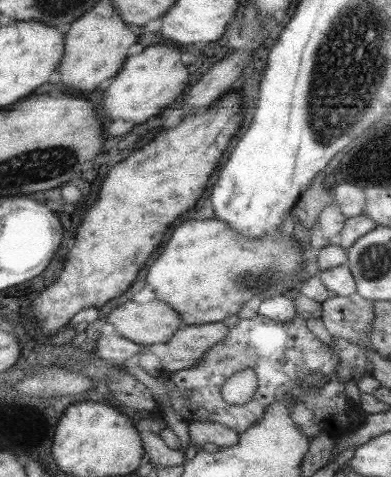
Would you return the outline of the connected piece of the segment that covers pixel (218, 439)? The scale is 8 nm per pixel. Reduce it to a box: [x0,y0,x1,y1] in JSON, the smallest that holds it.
[188,421,239,449]

